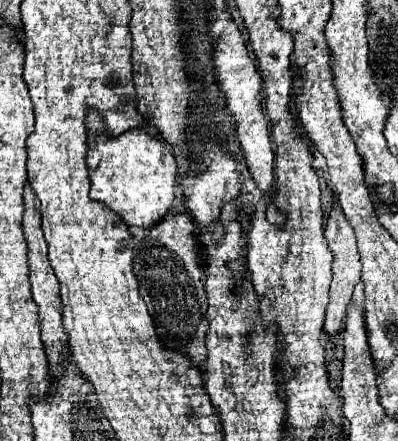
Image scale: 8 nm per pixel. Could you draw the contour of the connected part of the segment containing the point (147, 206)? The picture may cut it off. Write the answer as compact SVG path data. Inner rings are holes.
M88 110L84 122L90 138L86 154L86 166L92 180L90 198L104 202L124 220L126 226L150 228L174 202L178 166L172 150L158 138L150 136L144 128L132 128L120 136L106 134L104 118L96 110Z

